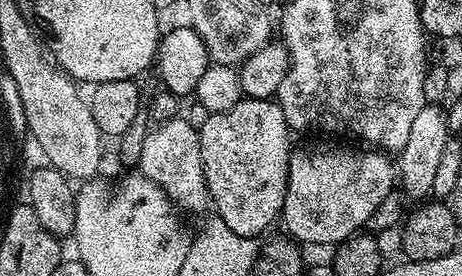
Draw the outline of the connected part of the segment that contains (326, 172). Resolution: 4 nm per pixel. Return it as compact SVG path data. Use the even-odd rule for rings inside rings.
M354 147L358 149L314 149L311 153L291 152L290 166L288 167L288 183L286 184L286 194L284 195L284 203L282 204L282 212L280 214L281 224L286 224L286 229L291 238L295 242L302 245L312 243L332 243L340 244L341 241L347 241L349 237L353 237L365 226L366 220L372 211L376 211L376 207L380 207L380 203L384 203L384 199L395 188L396 185L396 165L387 154L369 147Z

